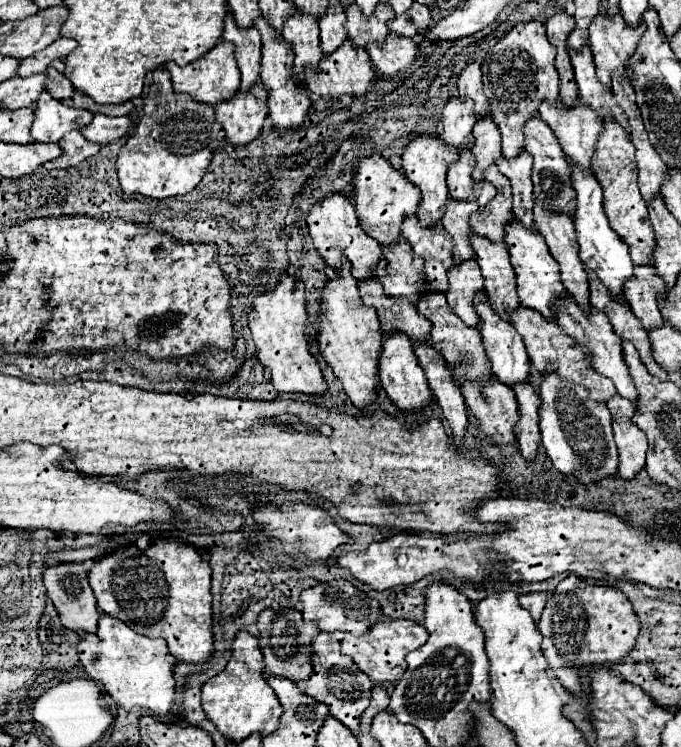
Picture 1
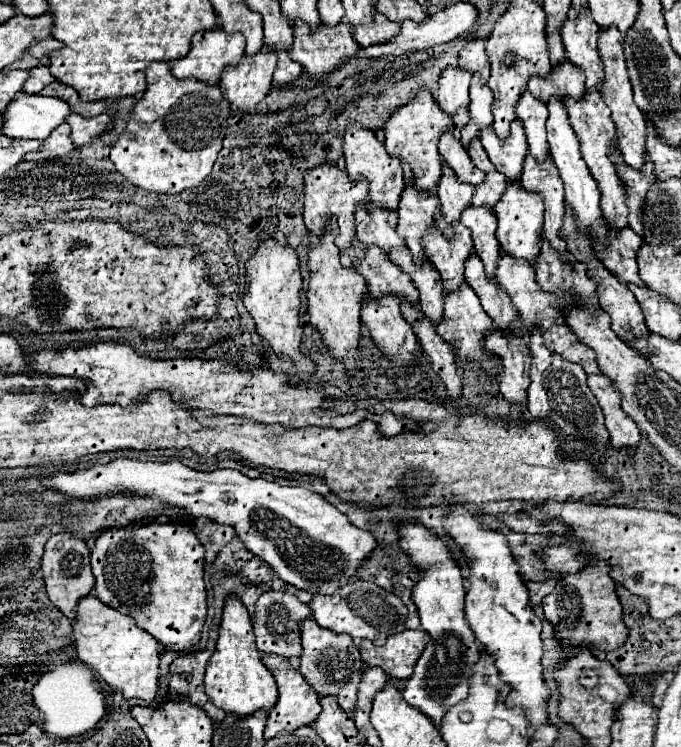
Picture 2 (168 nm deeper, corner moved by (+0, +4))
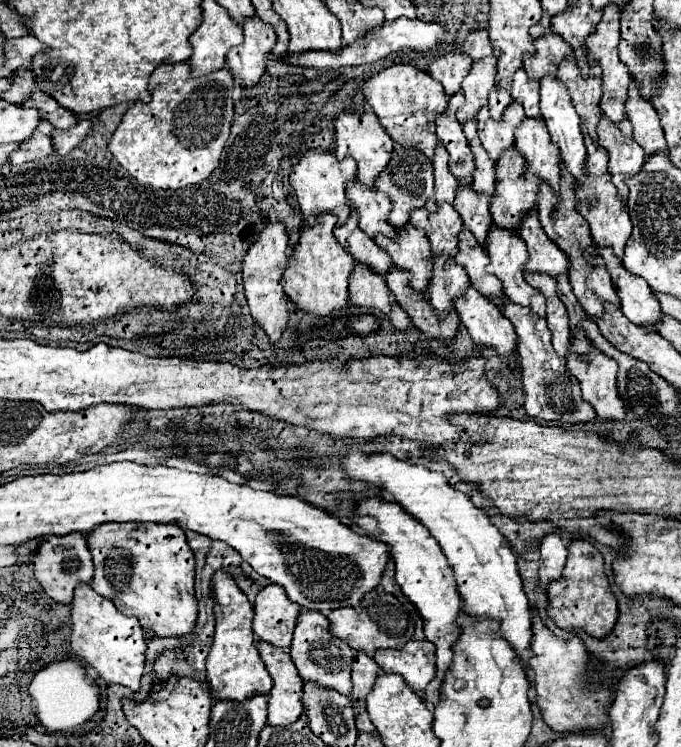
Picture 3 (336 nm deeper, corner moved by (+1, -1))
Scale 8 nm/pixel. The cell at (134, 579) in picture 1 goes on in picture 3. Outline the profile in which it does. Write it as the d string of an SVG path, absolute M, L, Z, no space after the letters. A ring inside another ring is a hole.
M105 523L105 525L99 525L97 529L93 529L89 533L87 545L89 545L89 551L93 555L93 563L95 563L95 585L91 581L91 587L95 587L95 591L101 597L113 601L117 611L137 617L143 631L145 633L149 631L153 637L185 637L187 633L193 631L195 621L197 621L197 597L195 597L195 587L193 587L193 583L195 583L195 553L191 551L191 547L187 543L185 531L177 523L169 523L169 525L159 525L159 523Z

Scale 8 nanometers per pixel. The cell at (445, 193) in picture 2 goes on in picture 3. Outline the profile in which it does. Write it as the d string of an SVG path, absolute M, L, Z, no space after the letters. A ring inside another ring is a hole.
M437 145L435 157L433 157L433 171L435 171L435 201L437 205L451 203L455 201L455 195L459 191L459 181L451 175L449 167L449 153L445 151L443 145Z

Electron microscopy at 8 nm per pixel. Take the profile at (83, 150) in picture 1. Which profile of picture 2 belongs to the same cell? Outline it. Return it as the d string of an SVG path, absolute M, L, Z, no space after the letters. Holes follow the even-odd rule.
M64 122L58 128L54 128L54 132L42 142L38 151L27 153L23 159L37 162L52 157L60 158L60 156L66 156L72 150L74 150L74 144L70 140L70 126Z

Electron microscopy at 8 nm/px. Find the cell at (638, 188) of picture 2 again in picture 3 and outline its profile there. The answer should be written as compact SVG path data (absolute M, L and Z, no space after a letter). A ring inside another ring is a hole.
M601 117L597 135L599 135L599 143L609 153L611 181L617 187L619 197L625 201L625 197L629 195L627 179L635 177L641 171L645 153L643 153L641 145L637 141L633 141L633 129L631 129L629 121L615 125L607 117Z

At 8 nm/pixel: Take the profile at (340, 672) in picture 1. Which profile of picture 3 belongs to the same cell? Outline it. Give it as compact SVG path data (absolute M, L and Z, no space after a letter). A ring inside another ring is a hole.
M301 611L289 653L303 681L313 681L315 685L323 685L325 689L335 689L341 695L351 693L351 667L349 665L353 663L355 651L349 649L345 641L339 641L337 637L329 633L329 621L325 615L317 611Z

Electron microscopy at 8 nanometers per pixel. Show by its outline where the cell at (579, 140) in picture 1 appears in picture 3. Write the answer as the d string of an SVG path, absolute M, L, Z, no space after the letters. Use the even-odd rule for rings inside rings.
M549 31L535 41L535 55L525 55L523 69L533 81L539 81L545 75L557 75L557 65L565 57L573 57L573 49L557 33Z

